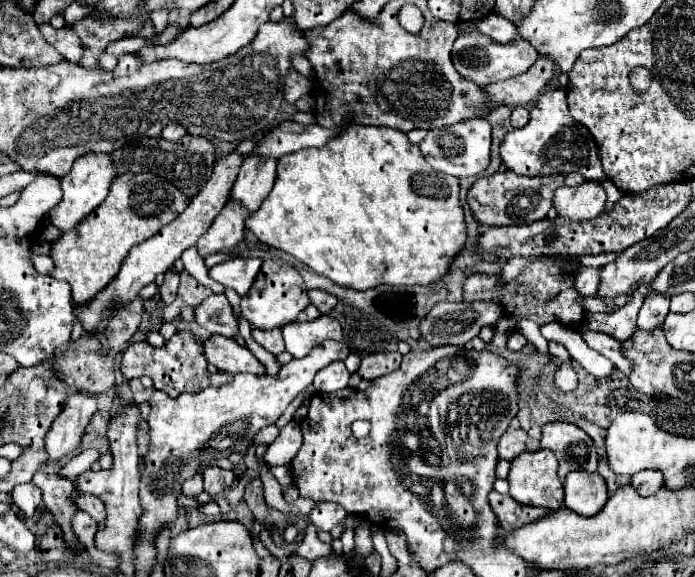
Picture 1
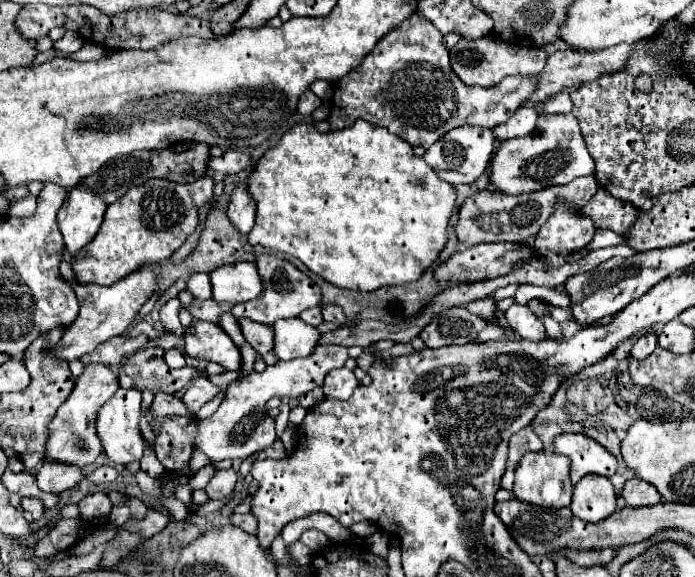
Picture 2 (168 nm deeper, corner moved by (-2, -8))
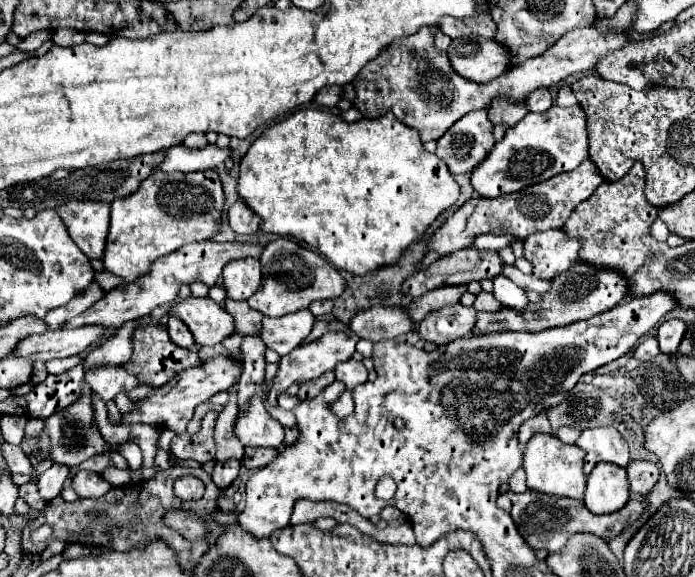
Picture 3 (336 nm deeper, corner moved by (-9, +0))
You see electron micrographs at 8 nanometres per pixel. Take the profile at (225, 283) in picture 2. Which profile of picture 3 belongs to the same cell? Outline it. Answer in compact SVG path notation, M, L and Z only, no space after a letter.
M247 257L239 261L229 261L223 269L227 299L245 301L261 285L261 263L259 259Z

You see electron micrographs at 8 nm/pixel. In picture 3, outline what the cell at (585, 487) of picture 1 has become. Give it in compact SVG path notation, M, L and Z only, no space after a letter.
M599 463L587 477L585 507L595 515L615 513L629 501L629 481L625 469L611 463Z

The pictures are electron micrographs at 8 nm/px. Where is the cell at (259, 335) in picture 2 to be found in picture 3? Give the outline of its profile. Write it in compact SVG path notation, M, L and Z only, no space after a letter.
M227 301L227 313L235 319L235 329L241 335L261 335L261 319L263 315L247 305L247 301Z

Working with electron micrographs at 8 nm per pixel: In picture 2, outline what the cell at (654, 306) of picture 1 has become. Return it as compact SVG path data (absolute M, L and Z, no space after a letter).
M648 331L648 333L644 333L644 335L634 343L630 355L632 355L636 361L644 361L644 359L654 351L654 347L656 347L656 333L654 333L654 331Z

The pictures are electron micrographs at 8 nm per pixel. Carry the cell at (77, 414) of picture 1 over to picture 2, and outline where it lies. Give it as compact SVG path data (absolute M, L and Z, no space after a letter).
M44 463L44 467L36 473L38 489L46 493L62 493L66 489L72 489L80 479L80 467L70 467L62 463Z

